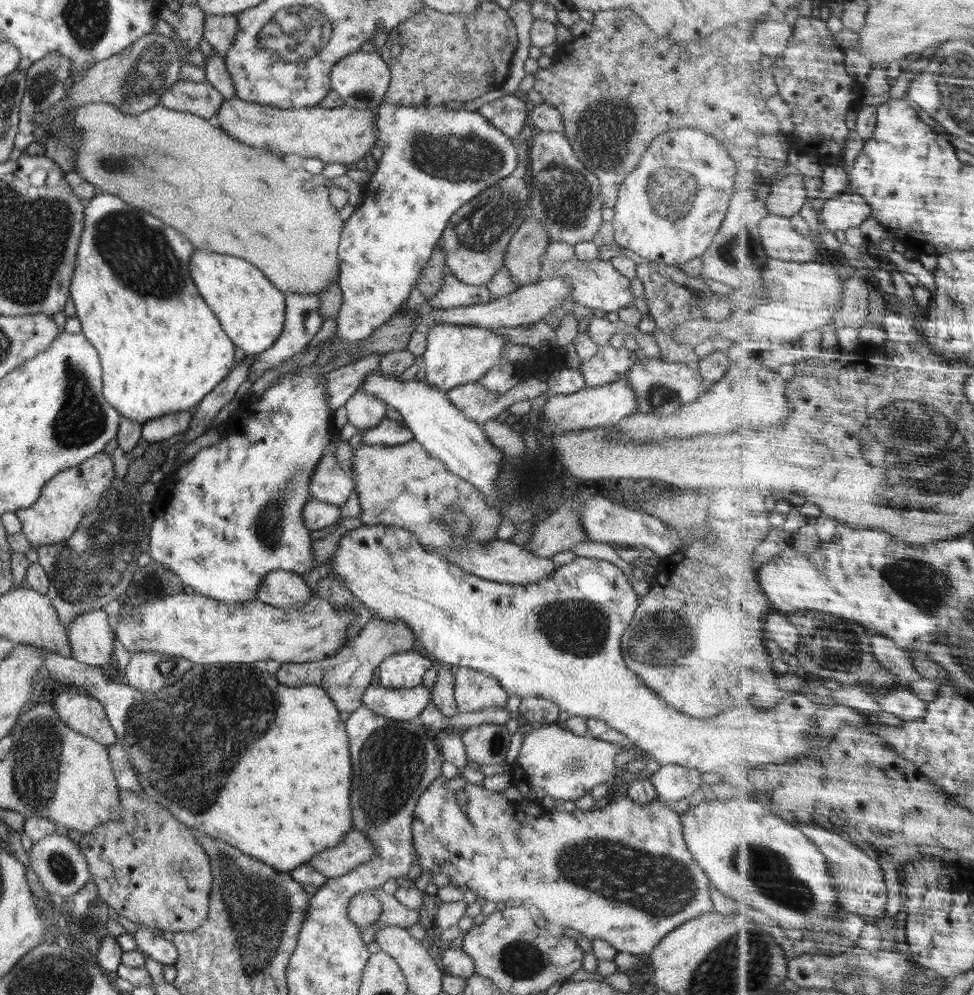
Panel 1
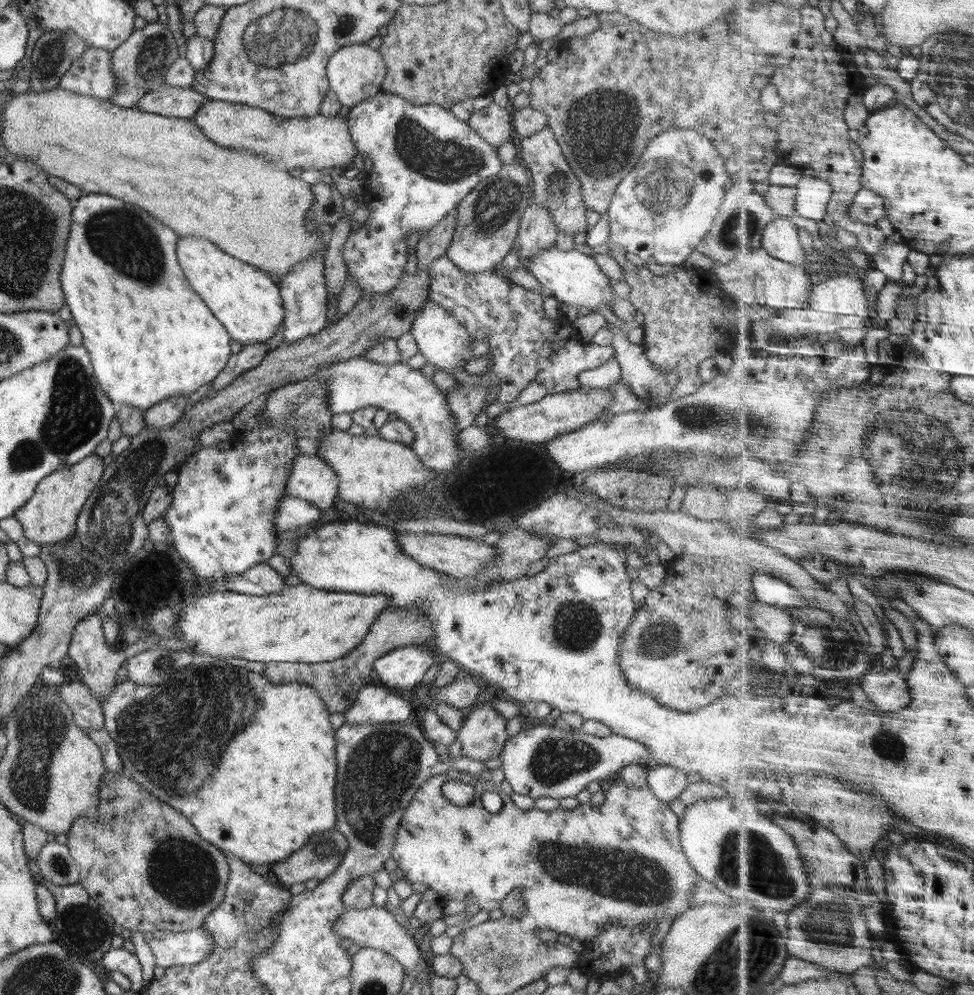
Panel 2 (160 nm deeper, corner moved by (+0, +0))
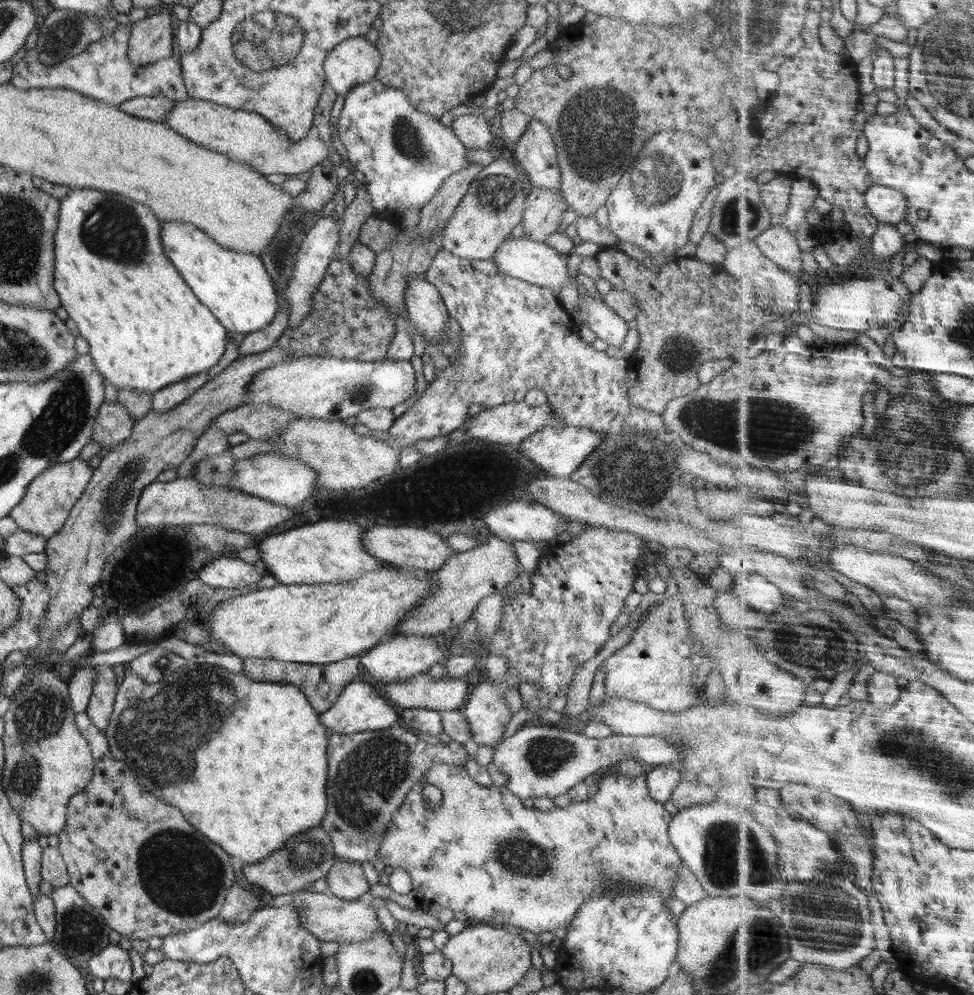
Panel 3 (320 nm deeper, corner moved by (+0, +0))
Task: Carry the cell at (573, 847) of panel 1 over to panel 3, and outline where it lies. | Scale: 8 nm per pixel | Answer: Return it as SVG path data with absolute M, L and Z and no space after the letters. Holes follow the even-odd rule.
M434 763L429 768L426 776L426 784L436 786L442 791L442 804L434 808L428 807L423 798L423 784L414 784L412 790L406 795L397 813L393 816L390 826L387 828L386 836L380 844L377 857L382 859L385 865L393 868L403 868L411 876L413 889L419 892L419 907L429 916L437 917L442 909L450 909L454 913L465 912L470 923L486 924L498 927L519 927L520 930L530 930L536 934L541 932L551 932L557 928L567 928L574 916L578 914L580 906L594 895L610 893L611 895L621 895L636 889L643 889L646 885L655 888L664 895L666 899L674 897L674 881L676 871L680 866L681 859L668 837L668 827L672 822L671 814L664 808L664 804L655 802L647 788L645 775L636 777L616 776L616 774L604 775L604 778L597 780L599 790L594 795L590 795L582 802L572 801L566 808L554 808L548 812L541 812L533 808L523 806L522 800L518 796L509 792L505 786L480 786L466 773L465 767L459 767L444 763Z

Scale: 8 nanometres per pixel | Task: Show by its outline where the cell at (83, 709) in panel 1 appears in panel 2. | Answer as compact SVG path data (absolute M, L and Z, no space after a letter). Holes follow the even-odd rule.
M67 680L58 690L60 698L73 712L75 723L84 732L104 729L103 706L86 685Z

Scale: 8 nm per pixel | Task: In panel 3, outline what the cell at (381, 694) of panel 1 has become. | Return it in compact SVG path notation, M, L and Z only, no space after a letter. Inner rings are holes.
M361 680L348 683L338 695L336 702L328 710L321 713L319 719L320 724L323 724L326 729L338 734L382 730L399 724L400 720L399 709L380 696L376 688L368 683L363 683Z

